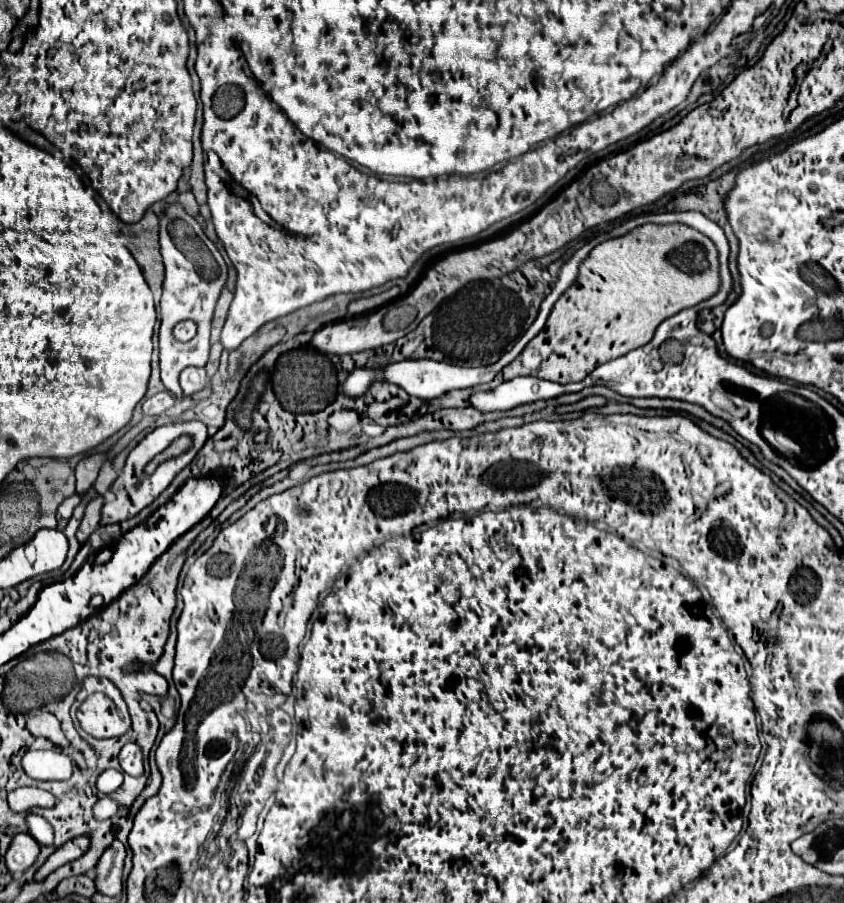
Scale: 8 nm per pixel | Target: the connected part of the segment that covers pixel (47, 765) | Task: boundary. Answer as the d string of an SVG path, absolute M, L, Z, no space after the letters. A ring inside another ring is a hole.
M28 751L22 757L24 771L38 781L54 781L52 777L68 777L72 775L72 761L64 753L56 751Z

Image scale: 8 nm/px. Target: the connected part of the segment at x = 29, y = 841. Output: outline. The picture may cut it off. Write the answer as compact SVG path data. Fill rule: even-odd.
M18 833L6 853L6 865L10 873L22 875L36 861L39 853L40 845L30 833Z

